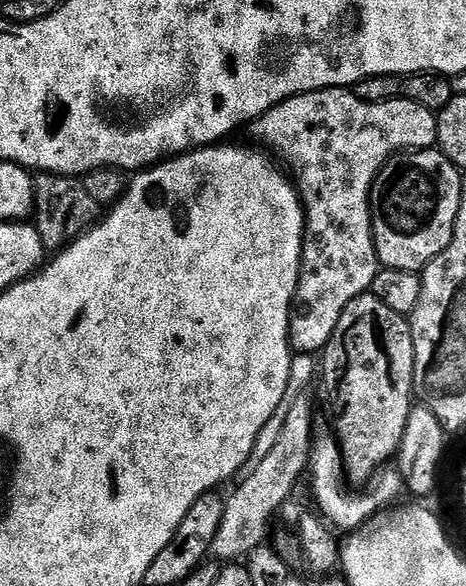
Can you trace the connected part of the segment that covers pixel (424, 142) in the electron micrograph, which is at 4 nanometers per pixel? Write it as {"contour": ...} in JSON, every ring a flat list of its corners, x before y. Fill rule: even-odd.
{"contour":[[328,87,322,91,308,91,302,95,296,95,290,99,283,100,279,105,272,107,268,113,261,115,255,121,255,128,256,127,258,139,256,142,258,144,266,143,266,145,261,144,266,148,274,147,274,149,289,162,290,168,288,167,288,170,295,176,295,183,299,188,301,201,305,205,307,238,305,241,305,252,301,254,301,280,297,286,295,306,292,308,291,318,289,320,289,342,294,352,303,355,321,353,324,352,325,346,331,341,331,337,339,325,339,317,343,317,343,309,347,309,347,305,351,305,351,301,355,301,358,297,366,294,366,292,372,288,379,270,377,246,375,245,375,237,373,236,373,185,377,182,377,175,381,171,381,168,384,167,394,155,404,152,406,149,432,148,437,141,437,117,434,112,427,110,427,108,423,105,419,105,415,101,389,99,386,103,368,103,357,96,356,90,343,87]]}

